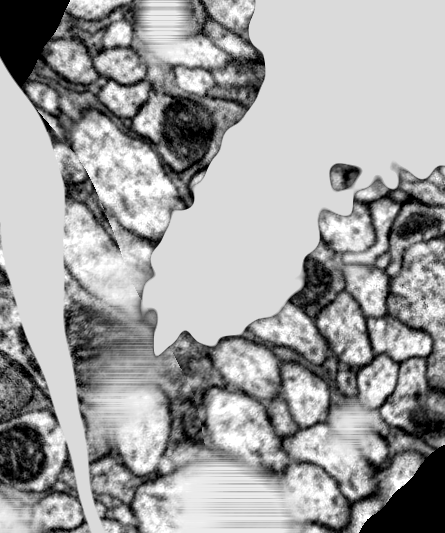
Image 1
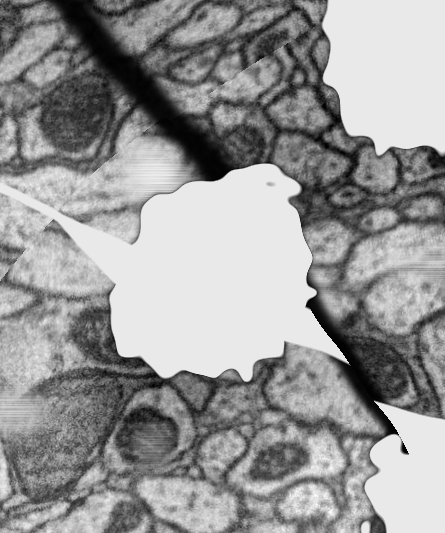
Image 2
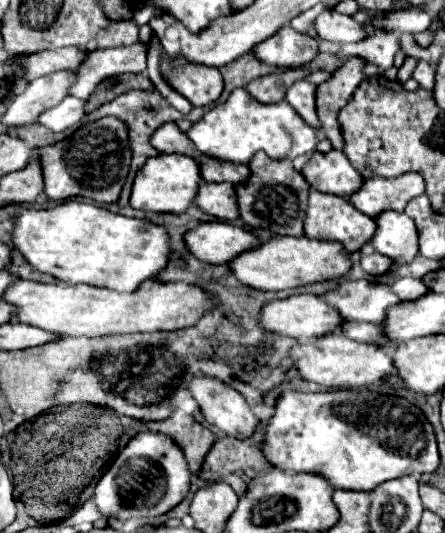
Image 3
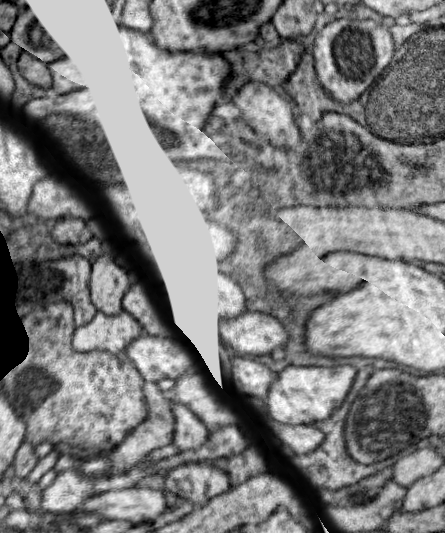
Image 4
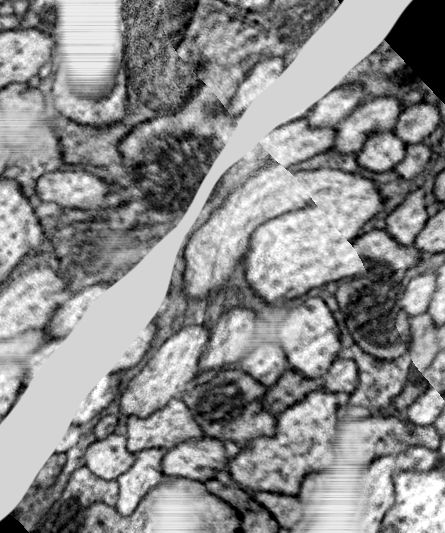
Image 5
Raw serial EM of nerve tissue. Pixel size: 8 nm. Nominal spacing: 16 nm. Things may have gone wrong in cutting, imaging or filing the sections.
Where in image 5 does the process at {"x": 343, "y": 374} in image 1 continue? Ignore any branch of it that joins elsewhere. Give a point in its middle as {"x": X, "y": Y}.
{"x": 106, "y": 425}

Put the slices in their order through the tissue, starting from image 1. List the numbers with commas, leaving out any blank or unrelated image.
1, 2, 3, 4, 5

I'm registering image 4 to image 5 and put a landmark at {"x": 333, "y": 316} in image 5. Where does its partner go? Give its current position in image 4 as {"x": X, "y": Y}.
{"x": 348, "y": 391}

